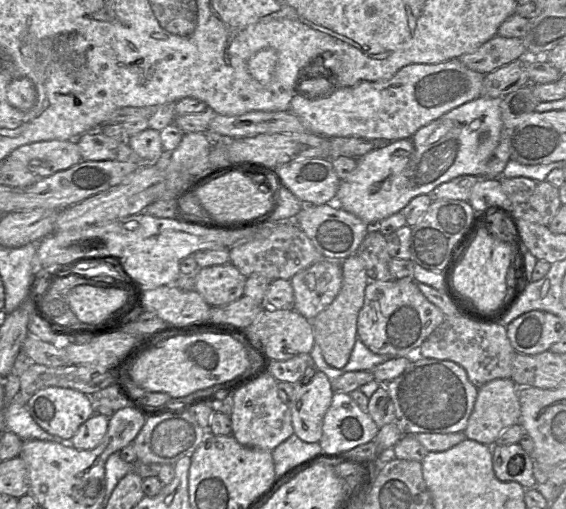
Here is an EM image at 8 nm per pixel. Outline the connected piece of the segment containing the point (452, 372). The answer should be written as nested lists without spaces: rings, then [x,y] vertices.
[[[413,357],[397,378],[384,384],[394,404],[396,423],[404,435],[464,432],[478,394],[460,365],[449,360]]]

